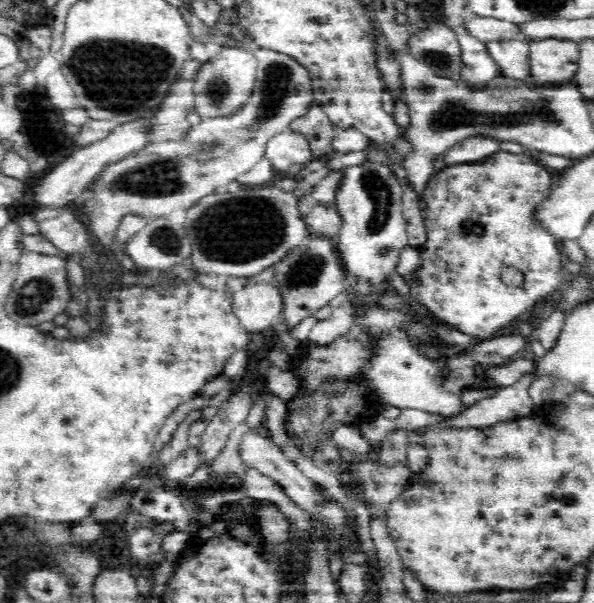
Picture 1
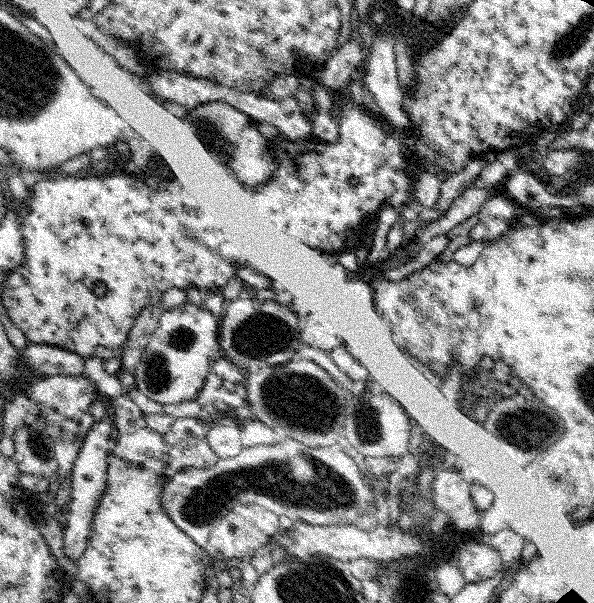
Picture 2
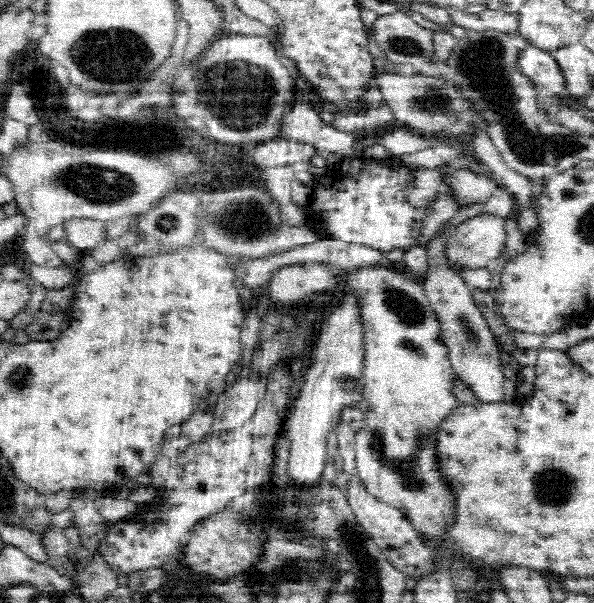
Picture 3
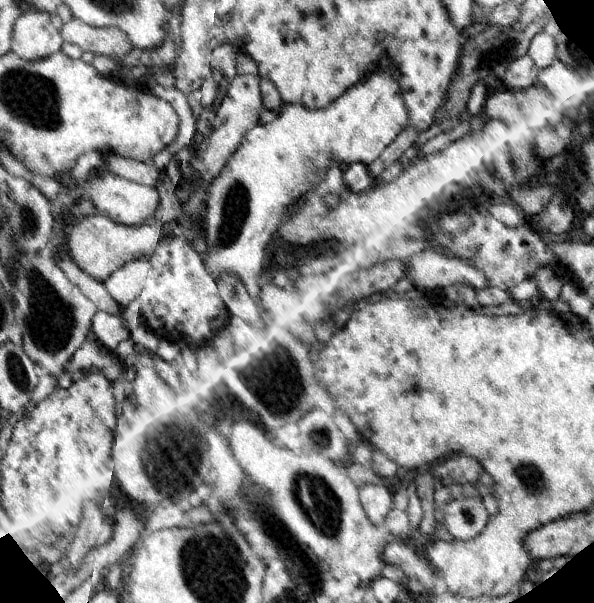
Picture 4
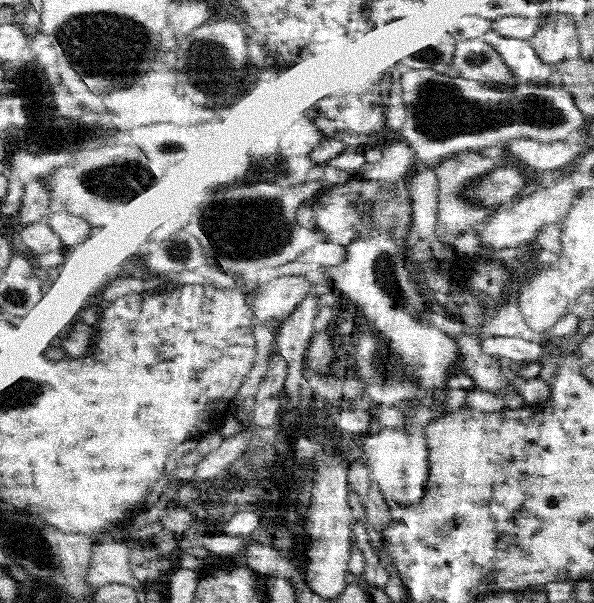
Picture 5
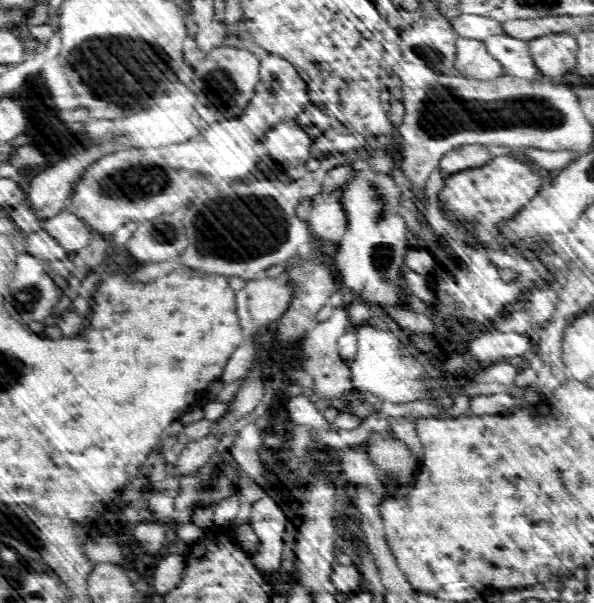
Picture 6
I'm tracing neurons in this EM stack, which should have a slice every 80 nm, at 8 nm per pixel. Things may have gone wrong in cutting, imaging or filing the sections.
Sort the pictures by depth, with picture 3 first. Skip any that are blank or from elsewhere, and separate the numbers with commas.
3, 4, 5, 6, 1, 2

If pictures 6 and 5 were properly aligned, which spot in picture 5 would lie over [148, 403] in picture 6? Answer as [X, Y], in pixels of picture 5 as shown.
[161, 422]

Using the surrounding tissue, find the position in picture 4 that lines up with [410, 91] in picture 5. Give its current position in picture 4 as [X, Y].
[52, 355]

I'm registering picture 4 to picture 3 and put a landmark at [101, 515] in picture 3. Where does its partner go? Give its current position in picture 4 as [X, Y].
[592, 319]

